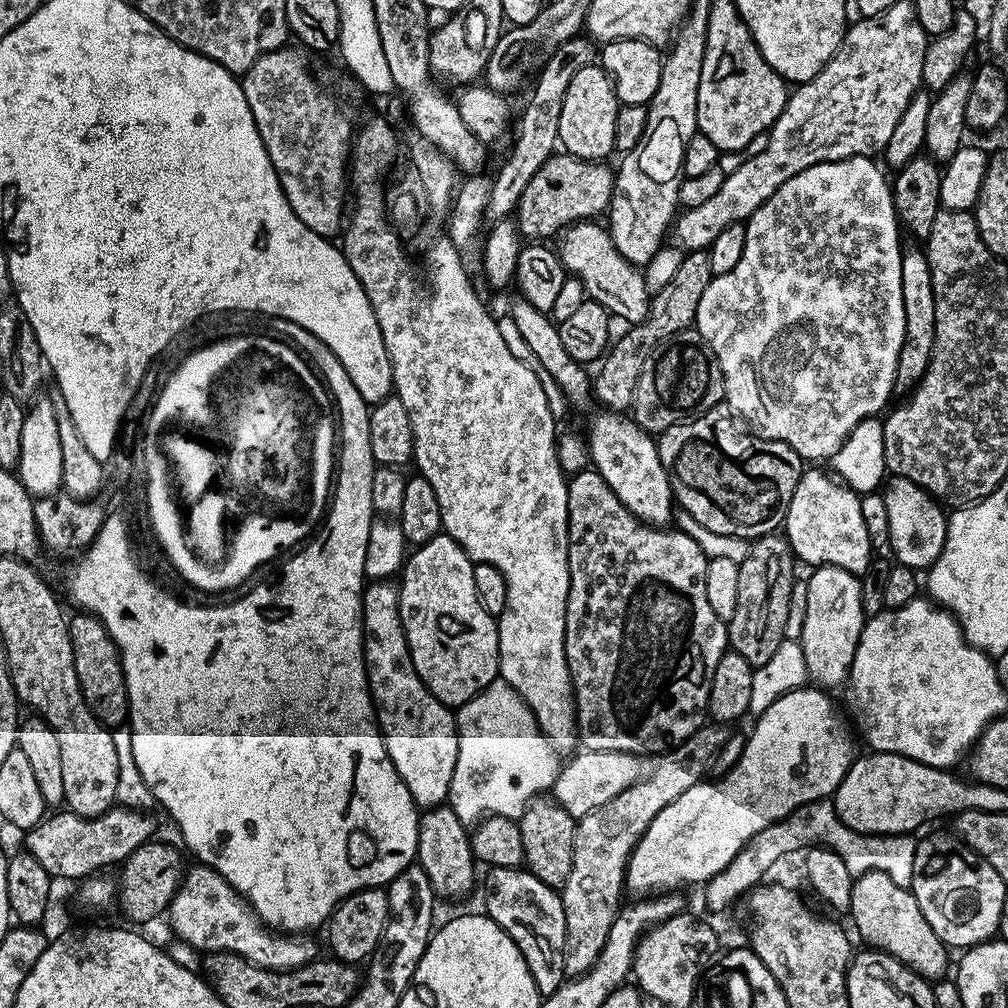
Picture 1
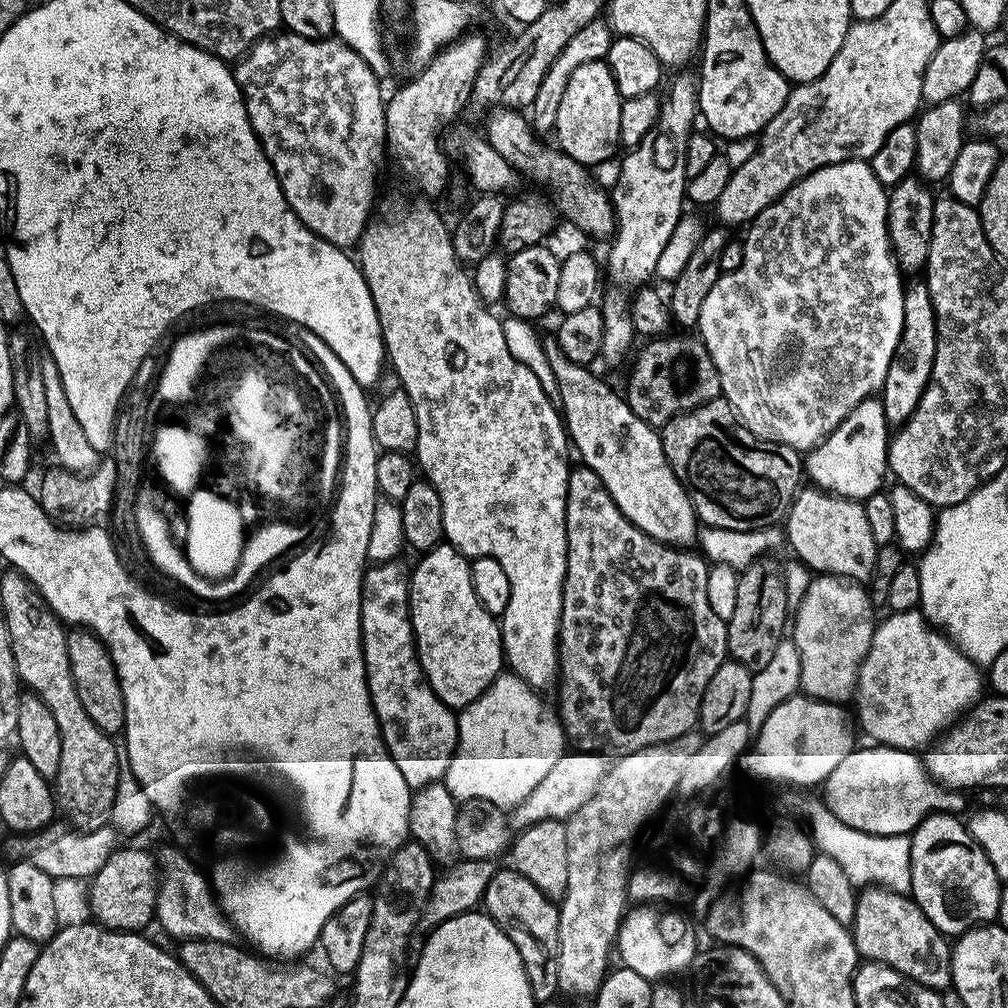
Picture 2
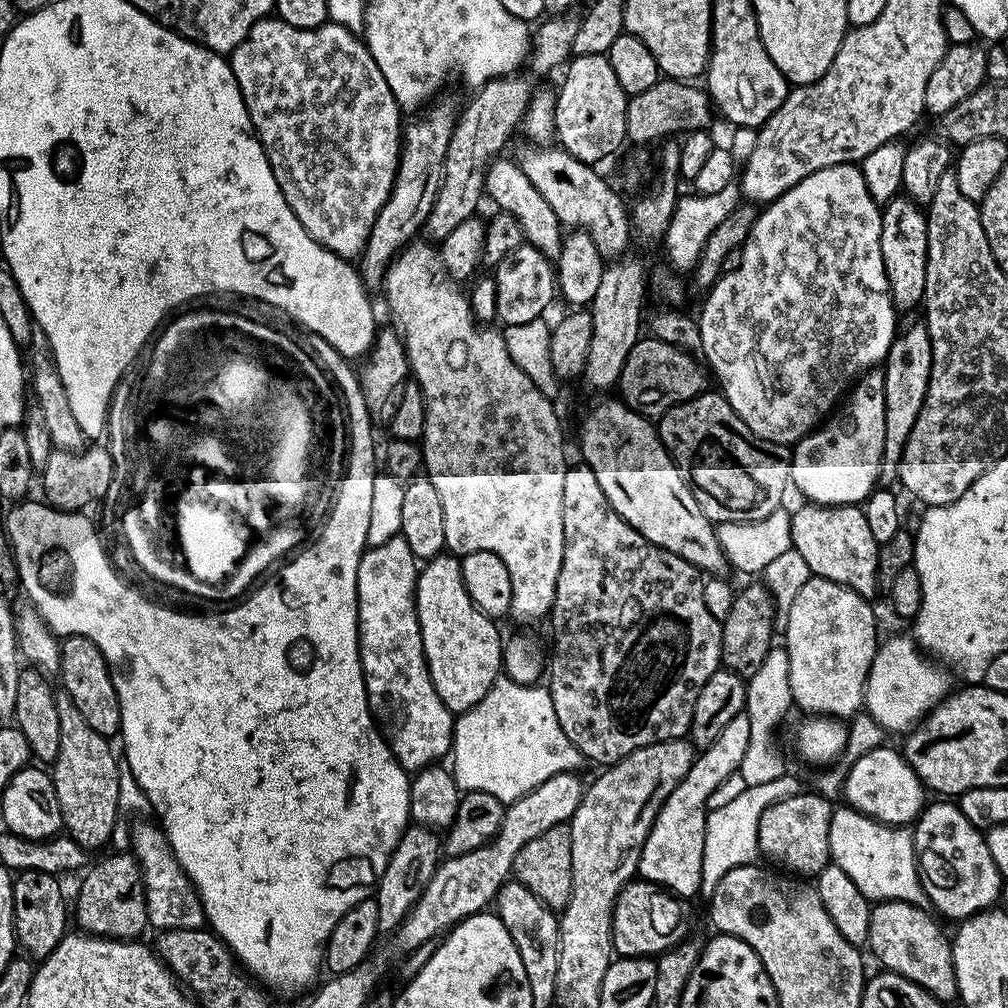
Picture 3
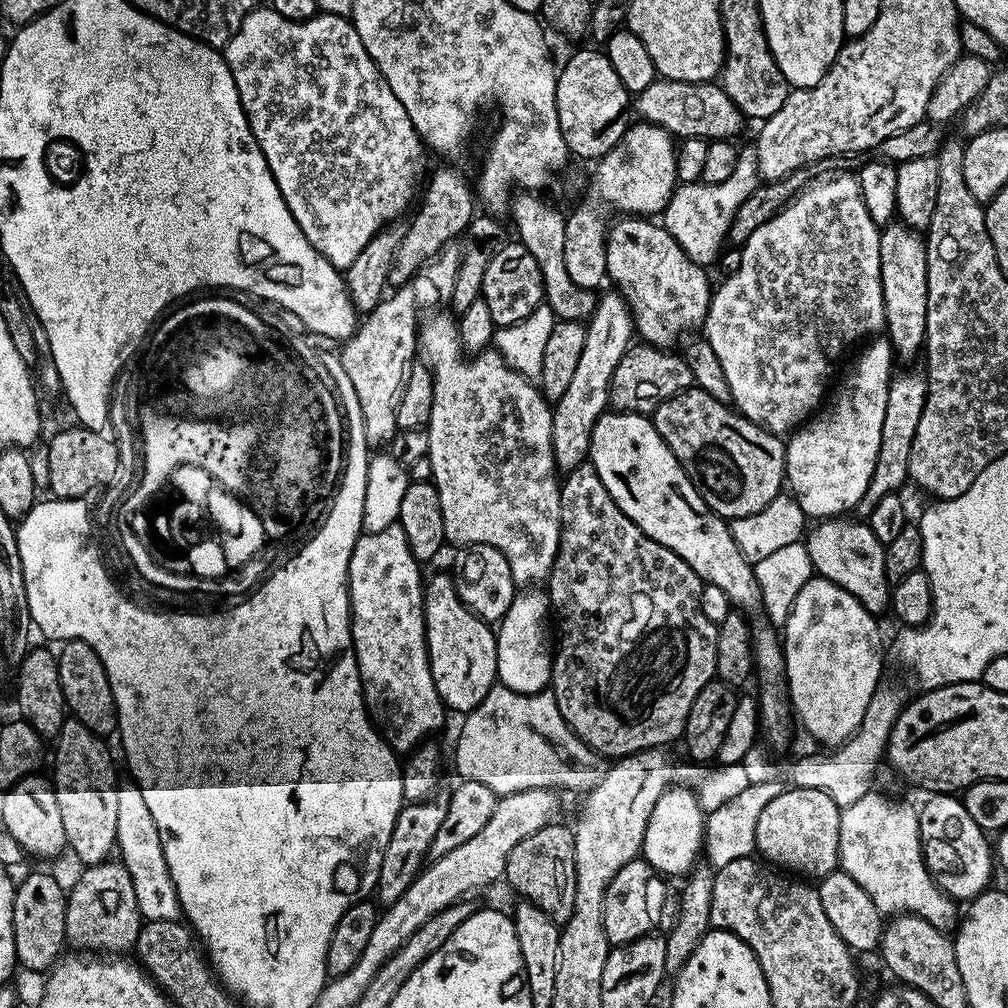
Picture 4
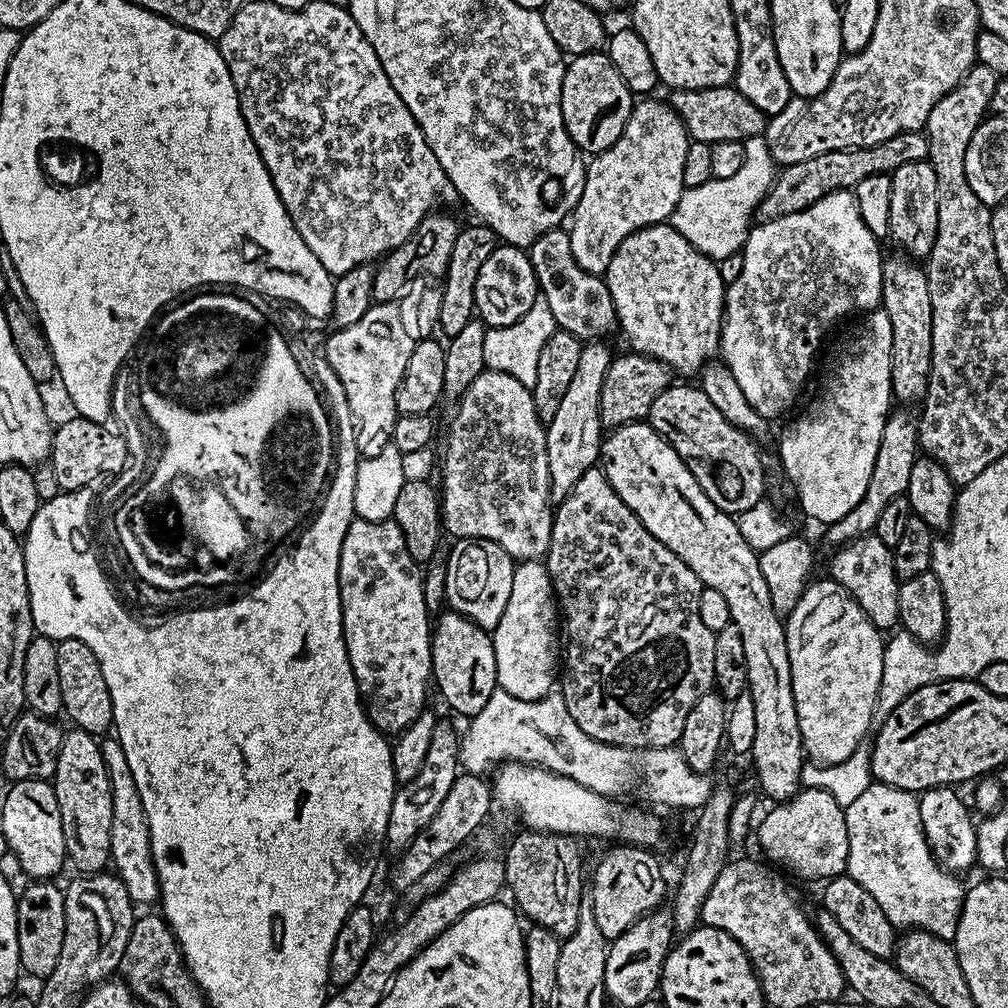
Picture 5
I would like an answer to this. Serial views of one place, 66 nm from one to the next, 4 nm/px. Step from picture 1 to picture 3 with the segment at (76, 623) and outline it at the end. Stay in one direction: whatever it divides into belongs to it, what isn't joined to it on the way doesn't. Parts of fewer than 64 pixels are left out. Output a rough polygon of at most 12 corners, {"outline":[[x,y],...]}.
{"outline":[[60,640],[58,679],[98,734],[120,730],[120,699],[102,650]]}

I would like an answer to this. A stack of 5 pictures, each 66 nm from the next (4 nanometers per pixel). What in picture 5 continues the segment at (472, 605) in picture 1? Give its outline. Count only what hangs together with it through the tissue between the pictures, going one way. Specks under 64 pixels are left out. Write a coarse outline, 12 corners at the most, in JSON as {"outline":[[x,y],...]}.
{"outline":[[445,610],[432,630],[432,678],[471,718],[498,691],[492,637]]}

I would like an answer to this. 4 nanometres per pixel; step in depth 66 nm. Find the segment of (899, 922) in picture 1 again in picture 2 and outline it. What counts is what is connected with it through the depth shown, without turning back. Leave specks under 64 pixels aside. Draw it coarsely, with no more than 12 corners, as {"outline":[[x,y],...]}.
{"outline":[[875,886],[850,931],[865,961],[952,988],[952,944],[911,895]]}

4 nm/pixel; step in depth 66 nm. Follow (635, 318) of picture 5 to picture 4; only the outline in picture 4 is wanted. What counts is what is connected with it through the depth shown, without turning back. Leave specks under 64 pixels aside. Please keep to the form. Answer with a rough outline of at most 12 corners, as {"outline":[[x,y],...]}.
{"outline":[[620,218],[606,276],[643,343],[708,316],[713,285],[667,228]]}

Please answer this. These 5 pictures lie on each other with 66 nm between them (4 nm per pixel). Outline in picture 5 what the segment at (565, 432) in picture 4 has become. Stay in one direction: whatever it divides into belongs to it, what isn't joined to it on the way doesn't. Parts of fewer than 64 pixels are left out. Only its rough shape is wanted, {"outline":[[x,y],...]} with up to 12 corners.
{"outline":[[584,344],[546,425],[552,500],[597,467],[598,398],[614,352]]}

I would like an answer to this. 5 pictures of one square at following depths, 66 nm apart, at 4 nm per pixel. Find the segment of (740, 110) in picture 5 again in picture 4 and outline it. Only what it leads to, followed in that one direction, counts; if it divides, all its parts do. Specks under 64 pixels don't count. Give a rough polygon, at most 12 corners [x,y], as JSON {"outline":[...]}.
{"outline":[[658,78],[634,112],[673,138],[732,140],[746,117],[719,83]]}

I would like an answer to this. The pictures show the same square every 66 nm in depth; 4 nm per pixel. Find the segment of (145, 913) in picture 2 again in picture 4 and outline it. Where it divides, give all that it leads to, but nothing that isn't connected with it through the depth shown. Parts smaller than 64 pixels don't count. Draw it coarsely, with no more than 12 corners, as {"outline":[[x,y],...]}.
{"outline":[[90,864],[67,889],[67,947],[135,949],[142,917],[126,866]]}

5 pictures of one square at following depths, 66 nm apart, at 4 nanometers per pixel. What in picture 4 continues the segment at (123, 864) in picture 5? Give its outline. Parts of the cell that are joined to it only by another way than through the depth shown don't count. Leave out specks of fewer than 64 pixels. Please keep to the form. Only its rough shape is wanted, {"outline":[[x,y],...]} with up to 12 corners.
{"outline":[[139,786],[118,787],[115,851],[145,921],[180,920]]}

